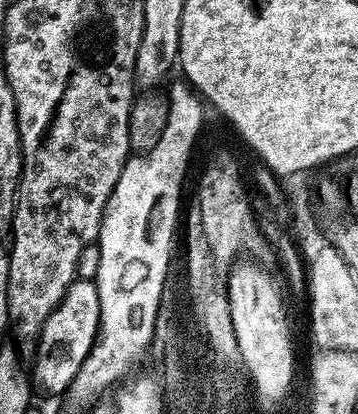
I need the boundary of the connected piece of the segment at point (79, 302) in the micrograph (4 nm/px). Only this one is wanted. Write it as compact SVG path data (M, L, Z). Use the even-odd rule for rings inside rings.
M79 278L54 307L36 336L38 348L34 351L32 379L46 391L64 388L81 369L85 359L91 356L97 342L99 327L99 293L93 281Z

